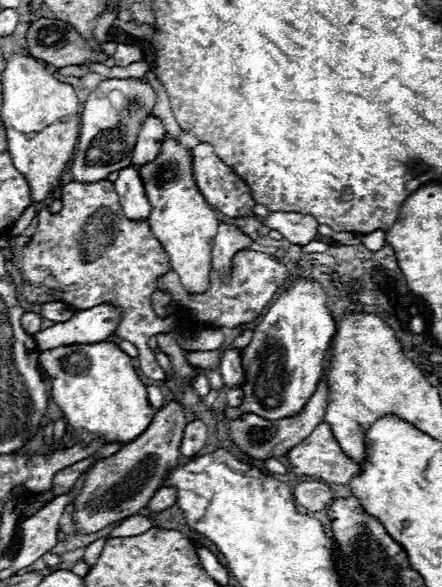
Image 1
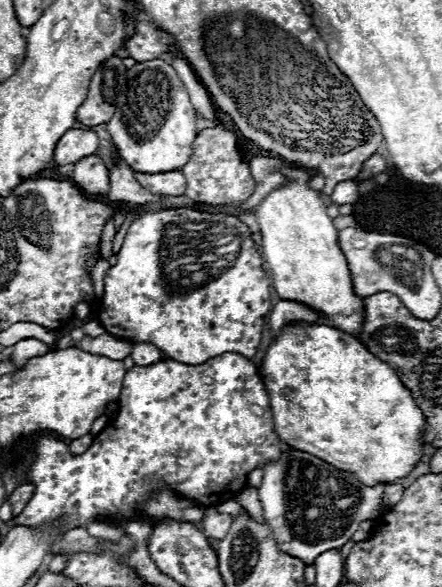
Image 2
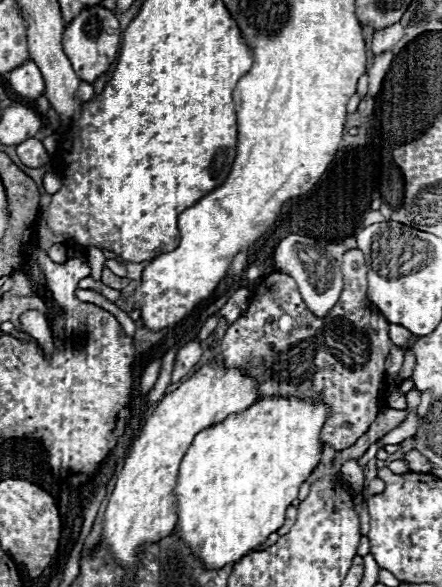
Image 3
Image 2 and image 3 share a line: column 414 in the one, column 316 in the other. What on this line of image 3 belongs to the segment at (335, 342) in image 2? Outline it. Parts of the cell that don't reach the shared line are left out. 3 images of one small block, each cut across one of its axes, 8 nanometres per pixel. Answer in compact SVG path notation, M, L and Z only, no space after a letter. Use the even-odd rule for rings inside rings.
M274 396L254 402L248 410L228 416L194 438L192 446L182 458L174 488L178 512L174 530L206 570L218 570L226 564L240 562L242 556L256 546L262 546L266 538L284 524L286 508L294 498L298 498L300 484L320 462L320 430L326 418L328 408L324 404Z

